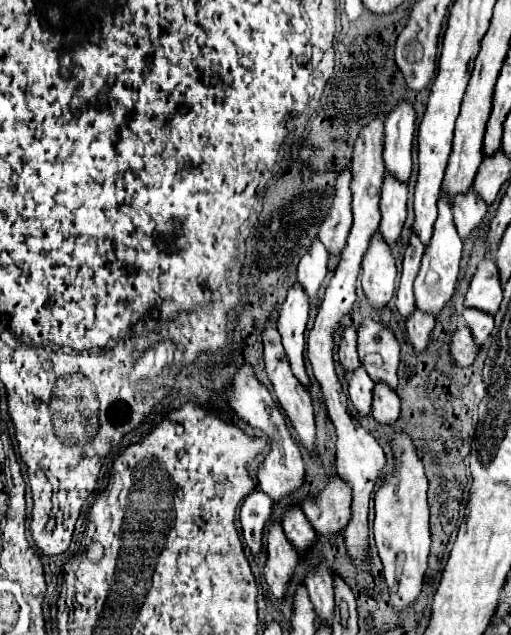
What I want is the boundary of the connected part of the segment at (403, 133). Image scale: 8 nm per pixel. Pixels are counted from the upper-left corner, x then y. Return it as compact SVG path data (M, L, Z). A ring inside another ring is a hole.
M400 102L396 110L384 122L384 164L390 176L408 182L412 172L410 152L414 138L414 108L408 102Z

